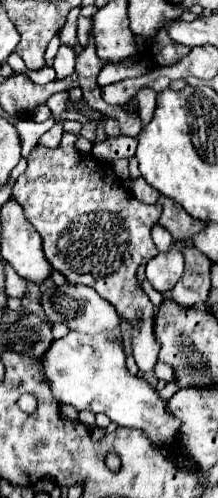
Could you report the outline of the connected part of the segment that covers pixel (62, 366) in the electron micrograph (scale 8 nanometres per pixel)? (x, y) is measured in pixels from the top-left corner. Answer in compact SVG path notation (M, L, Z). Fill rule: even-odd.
M68 332L68 336L56 340L50 346L50 350L42 358L42 364L44 374L50 378L52 394L60 404L70 404L78 410L92 410L94 414L106 414L114 424L122 428L138 428L148 436L152 446L170 452L172 462L178 470L196 472L196 464L188 456L184 456L184 452L178 450L178 418L168 412L166 400L160 398L158 392L144 378L132 376L128 372L122 344L110 342L106 334L90 338L78 336L76 332Z

